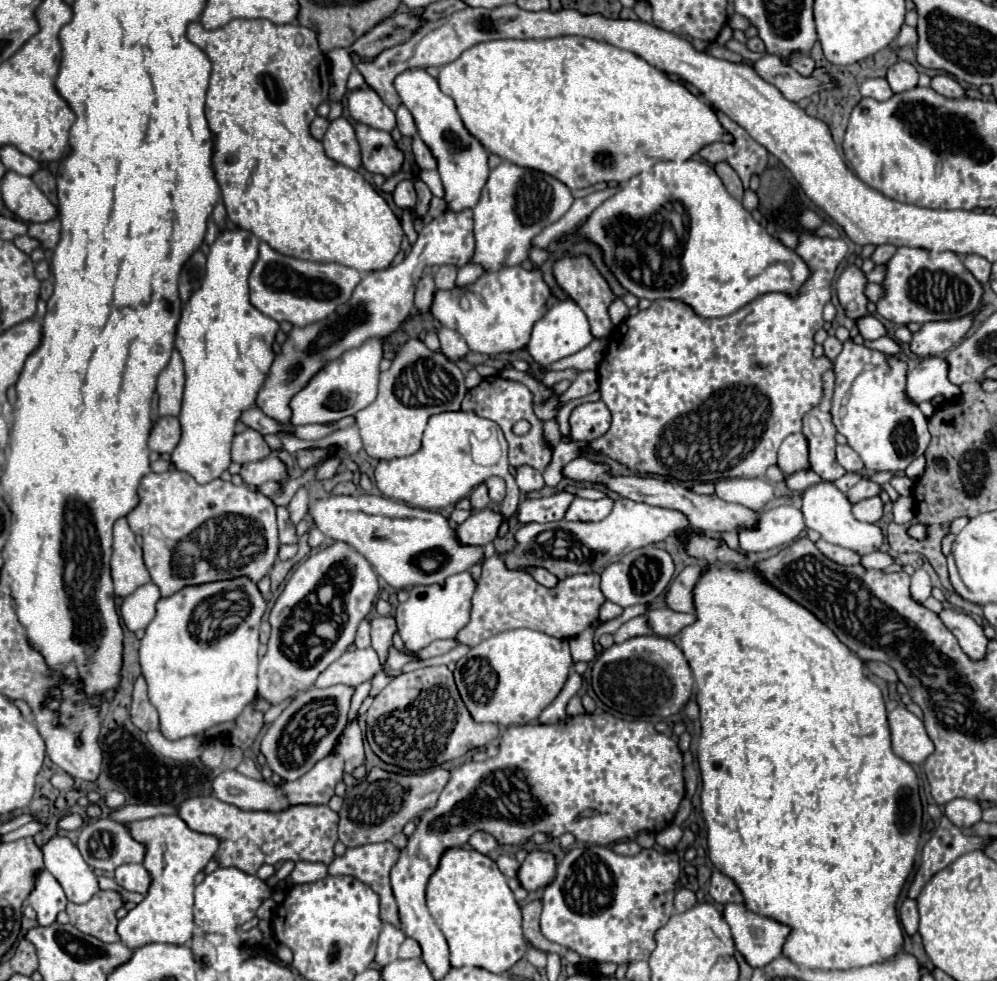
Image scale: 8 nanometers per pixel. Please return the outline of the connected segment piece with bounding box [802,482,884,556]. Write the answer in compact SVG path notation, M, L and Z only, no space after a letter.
M820 482L802 492L802 514L806 520L806 526L816 530L826 542L850 548L858 554L870 554L872 550L878 550L882 546L882 530L876 524L860 522L852 516L852 504L848 498L832 484L832 482Z

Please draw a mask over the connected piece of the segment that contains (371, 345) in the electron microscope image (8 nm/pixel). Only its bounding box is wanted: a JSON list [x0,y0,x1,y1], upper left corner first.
[290,338,384,426]

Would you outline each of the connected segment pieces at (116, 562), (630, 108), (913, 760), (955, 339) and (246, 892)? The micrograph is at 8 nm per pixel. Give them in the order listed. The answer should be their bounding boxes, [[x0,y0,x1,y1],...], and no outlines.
[[112,518,150,598],[438,36,732,190],[888,706,934,764],[912,310,980,356],[194,868,272,936]]

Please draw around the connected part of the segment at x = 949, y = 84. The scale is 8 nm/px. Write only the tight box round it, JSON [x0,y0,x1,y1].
[930,74,964,98]

